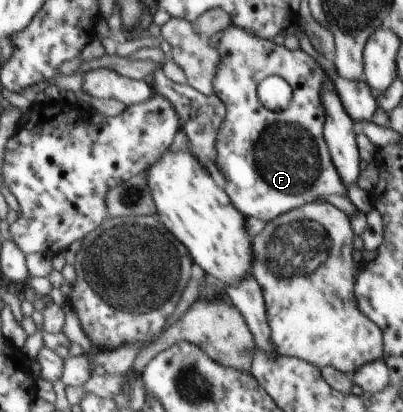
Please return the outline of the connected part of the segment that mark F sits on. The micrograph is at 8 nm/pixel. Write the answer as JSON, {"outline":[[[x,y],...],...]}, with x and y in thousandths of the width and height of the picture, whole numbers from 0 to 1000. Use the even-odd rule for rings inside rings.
{"outline":[[[578,61],[556,75],[538,112],[551,136],[551,155],[536,189],[533,226],[546,233],[548,250],[558,250],[566,262],[566,284],[546,294],[546,323],[533,337],[541,359],[538,408],[558,427],[558,461],[578,495],[610,527],[628,524],[665,541],[720,510],[787,490],[787,481],[797,476],[866,476],[854,437],[826,393],[814,340],[806,340],[811,265],[799,238],[804,204],[814,189],[797,155],[757,121],[717,121],[712,112],[682,107],[682,100],[638,85],[628,87],[618,83],[618,73]],[[672,182],[707,189],[727,211],[730,235],[712,267],[675,269],[645,245],[643,206]]]}

